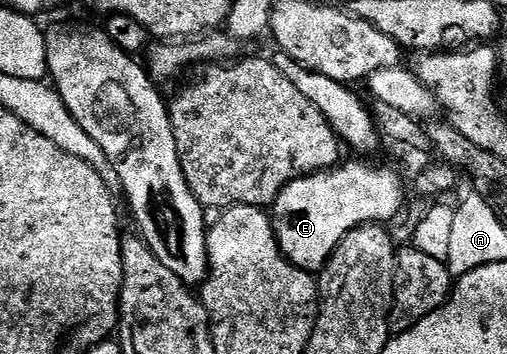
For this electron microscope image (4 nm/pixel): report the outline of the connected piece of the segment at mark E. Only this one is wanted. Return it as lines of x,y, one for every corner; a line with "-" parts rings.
368,161
349,162
338,165
320,174
309,174
306,178
297,178
290,186
282,190
271,207
271,217
277,227
277,239
281,250
290,262
301,270
310,272
324,271
333,253
345,236
357,226
370,224
389,224
389,221
405,206
405,186
393,170
385,166
368,166

